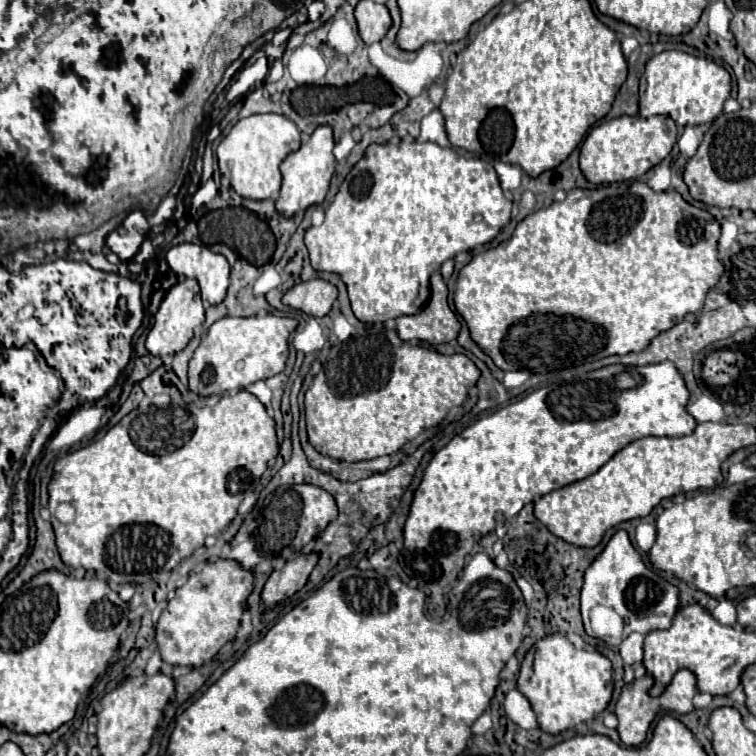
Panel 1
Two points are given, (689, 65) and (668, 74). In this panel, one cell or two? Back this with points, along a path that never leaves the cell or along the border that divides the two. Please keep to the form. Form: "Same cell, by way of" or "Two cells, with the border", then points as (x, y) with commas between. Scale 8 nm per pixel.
Same cell, by way of (679, 72)

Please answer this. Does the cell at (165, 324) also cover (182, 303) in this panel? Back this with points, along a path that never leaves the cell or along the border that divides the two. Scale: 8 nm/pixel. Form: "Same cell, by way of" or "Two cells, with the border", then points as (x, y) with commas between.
Same cell, by way of (176, 316)

